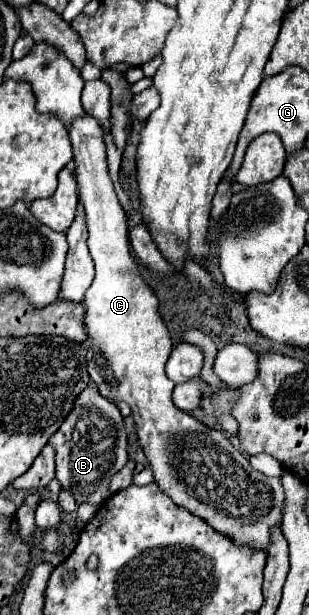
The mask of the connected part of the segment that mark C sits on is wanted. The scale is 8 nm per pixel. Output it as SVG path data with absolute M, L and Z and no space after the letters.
M83 113L69 125L69 137L73 143L73 161L75 161L75 179L79 185L79 201L85 209L85 221L89 231L89 251L95 263L95 279L85 293L83 307L85 307L85 333L87 341L87 367L89 377L97 385L99 393L113 401L125 401L131 407L135 429L139 443L145 451L145 457L153 469L155 483L165 491L177 505L185 507L189 513L205 519L217 531L229 535L237 543L245 543L253 549L267 549L269 545L269 529L281 521L281 505L283 505L283 487L279 477L267 477L255 471L249 465L249 457L235 447L227 435L219 429L209 429L201 421L197 421L191 413L181 411L173 405L171 395L175 383L165 375L165 363L171 355L173 343L169 331L159 315L159 301L155 291L145 283L135 255L129 247L129 225L127 215L119 203L115 193L115 185L111 181L109 163L107 163L107 147L105 147L107 131L93 119L93 115Z

